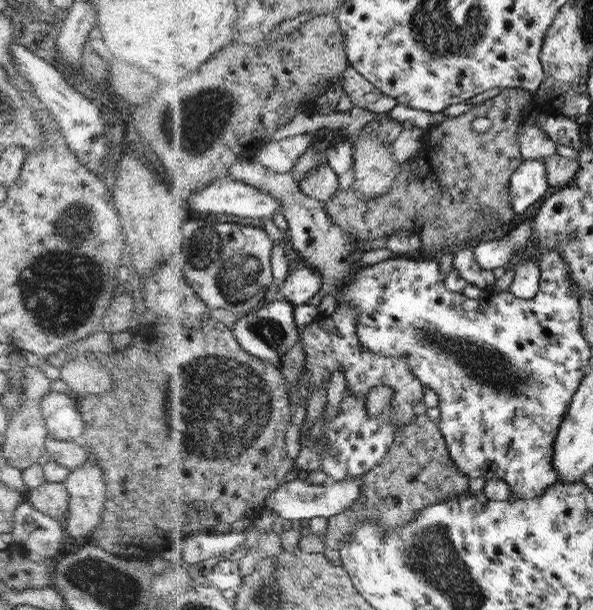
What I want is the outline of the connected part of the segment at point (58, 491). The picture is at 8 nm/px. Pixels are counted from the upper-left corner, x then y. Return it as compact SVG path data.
M45 482L28 490L27 498L32 506L59 521L66 521L69 507L69 494L66 485L56 482Z

